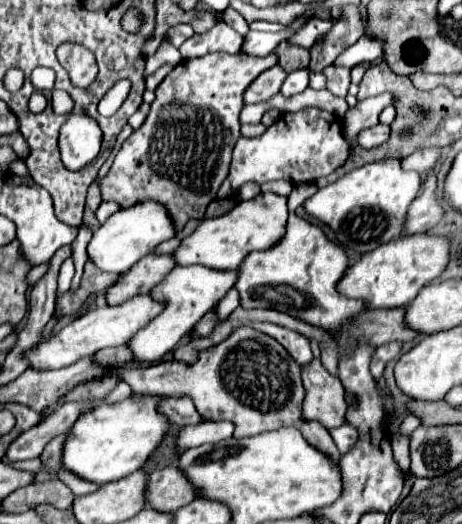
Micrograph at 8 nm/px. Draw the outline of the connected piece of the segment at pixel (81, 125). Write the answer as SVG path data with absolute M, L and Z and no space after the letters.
M70 114L62 126L58 146L62 162L68 170L80 170L100 152L102 132L94 118L86 114Z

